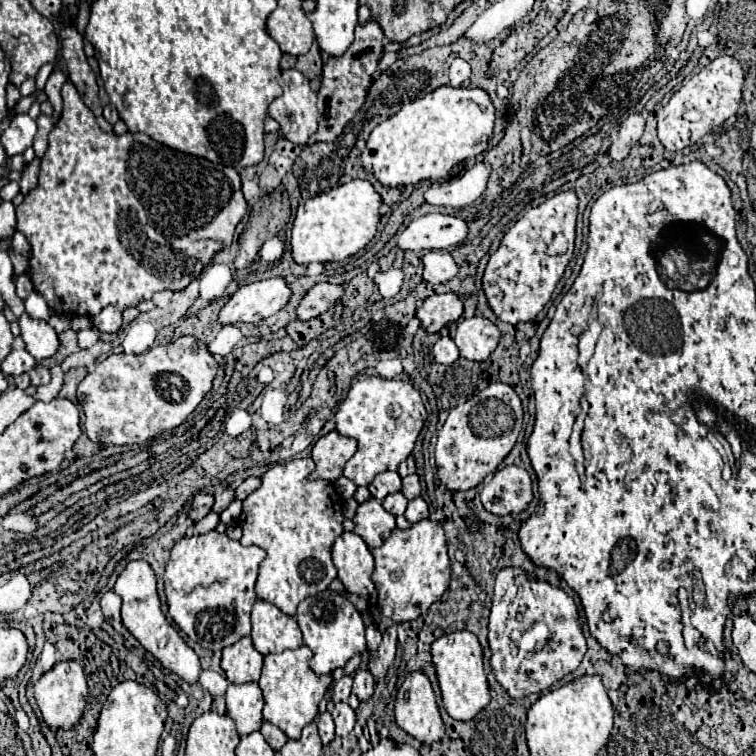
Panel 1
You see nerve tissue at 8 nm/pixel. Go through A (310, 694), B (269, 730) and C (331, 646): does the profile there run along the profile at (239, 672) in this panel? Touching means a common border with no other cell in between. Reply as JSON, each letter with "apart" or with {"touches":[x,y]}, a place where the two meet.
{"A":{"touches":[261,669]},"B":"apart","C":"apart"}

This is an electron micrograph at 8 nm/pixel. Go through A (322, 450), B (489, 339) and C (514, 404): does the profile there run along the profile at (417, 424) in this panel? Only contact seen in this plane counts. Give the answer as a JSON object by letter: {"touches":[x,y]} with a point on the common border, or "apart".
{"A":{"touches":[354,452]},"B":"apart","C":"apart"}

